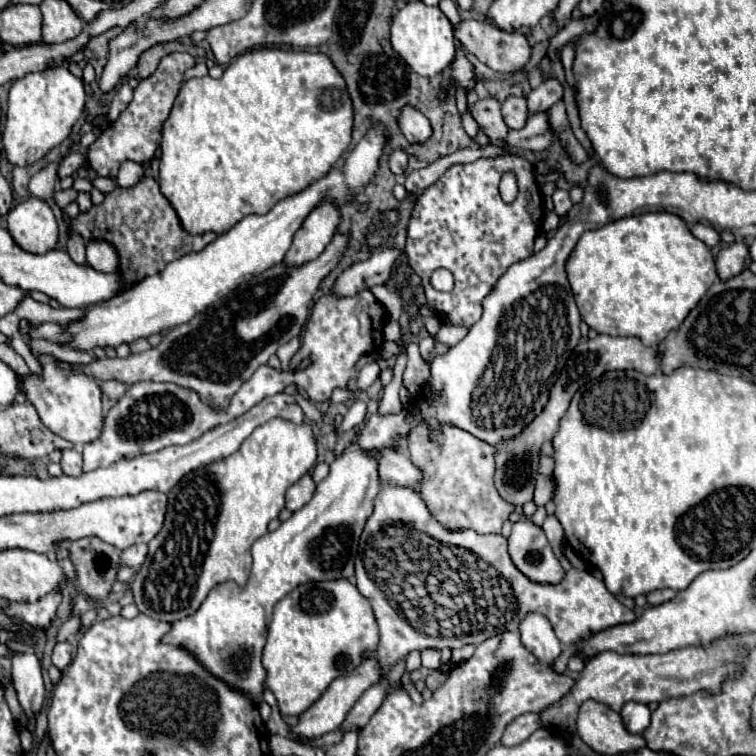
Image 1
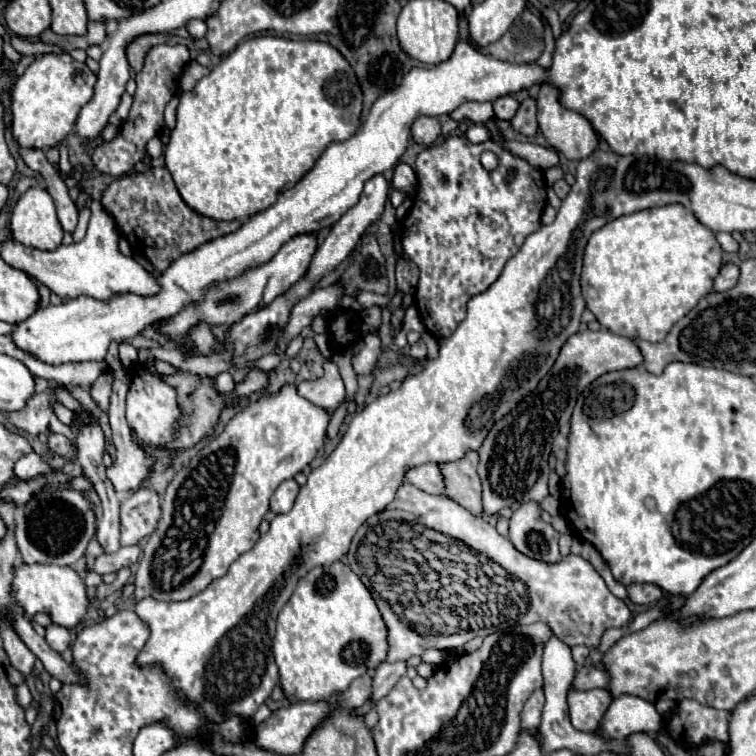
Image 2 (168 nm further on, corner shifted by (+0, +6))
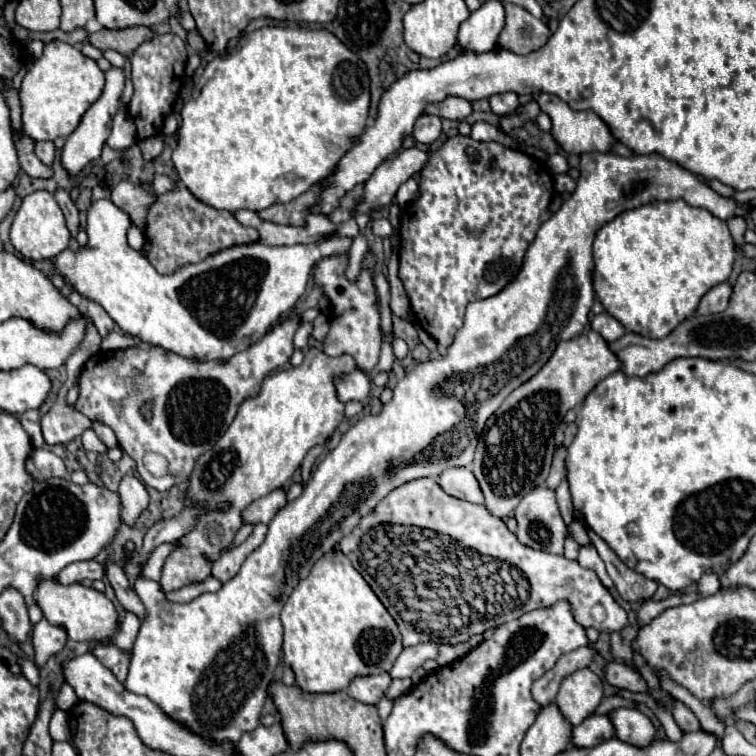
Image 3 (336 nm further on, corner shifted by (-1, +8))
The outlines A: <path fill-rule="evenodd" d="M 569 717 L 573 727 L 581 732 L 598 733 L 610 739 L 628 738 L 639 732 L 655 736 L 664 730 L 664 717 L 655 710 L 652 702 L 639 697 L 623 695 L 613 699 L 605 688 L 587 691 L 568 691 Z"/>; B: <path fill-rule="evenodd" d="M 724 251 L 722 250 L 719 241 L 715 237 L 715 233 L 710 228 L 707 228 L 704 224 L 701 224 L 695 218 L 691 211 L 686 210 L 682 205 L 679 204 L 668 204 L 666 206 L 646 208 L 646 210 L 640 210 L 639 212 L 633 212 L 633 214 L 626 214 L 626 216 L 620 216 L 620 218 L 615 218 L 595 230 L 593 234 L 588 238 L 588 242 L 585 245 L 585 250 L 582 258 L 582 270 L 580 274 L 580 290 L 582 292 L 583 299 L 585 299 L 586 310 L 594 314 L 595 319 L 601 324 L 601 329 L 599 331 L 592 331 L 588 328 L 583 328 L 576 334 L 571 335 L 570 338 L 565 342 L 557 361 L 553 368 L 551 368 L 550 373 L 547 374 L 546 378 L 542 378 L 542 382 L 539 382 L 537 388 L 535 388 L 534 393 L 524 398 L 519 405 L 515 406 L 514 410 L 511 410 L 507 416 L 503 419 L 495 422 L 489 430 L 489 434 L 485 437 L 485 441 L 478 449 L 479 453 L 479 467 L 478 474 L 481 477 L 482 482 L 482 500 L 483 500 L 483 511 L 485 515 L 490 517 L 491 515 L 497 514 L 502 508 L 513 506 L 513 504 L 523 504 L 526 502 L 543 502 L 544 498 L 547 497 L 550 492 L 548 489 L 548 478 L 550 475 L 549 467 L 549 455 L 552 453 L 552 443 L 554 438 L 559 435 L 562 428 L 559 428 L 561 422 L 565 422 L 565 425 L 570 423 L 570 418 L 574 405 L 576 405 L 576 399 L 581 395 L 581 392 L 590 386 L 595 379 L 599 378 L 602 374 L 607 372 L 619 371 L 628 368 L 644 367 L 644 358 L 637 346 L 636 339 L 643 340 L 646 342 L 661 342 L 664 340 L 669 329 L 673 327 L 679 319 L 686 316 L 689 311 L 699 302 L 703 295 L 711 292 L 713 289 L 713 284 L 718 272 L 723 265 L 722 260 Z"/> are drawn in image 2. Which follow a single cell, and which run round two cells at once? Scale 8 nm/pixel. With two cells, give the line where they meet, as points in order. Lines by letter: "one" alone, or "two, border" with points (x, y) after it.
A: two, border (614, 699), (602, 717), (598, 732)
B: two, border (602, 327), (613, 333), (635, 339)

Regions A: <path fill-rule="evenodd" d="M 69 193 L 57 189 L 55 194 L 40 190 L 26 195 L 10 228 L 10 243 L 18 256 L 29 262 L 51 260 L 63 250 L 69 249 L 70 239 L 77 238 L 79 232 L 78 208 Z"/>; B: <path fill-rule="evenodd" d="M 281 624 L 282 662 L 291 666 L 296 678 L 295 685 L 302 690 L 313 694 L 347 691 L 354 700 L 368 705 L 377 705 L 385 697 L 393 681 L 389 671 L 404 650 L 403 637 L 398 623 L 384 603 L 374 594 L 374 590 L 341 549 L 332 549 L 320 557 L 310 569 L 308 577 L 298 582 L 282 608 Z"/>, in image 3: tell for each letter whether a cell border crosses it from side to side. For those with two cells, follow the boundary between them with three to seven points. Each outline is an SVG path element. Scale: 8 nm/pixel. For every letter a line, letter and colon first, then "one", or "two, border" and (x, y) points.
A: two, border (53, 195), (63, 214), (71, 237)
B: two, border (388, 672), (382, 671), (369, 675), (357, 675), (349, 682), (347, 690)

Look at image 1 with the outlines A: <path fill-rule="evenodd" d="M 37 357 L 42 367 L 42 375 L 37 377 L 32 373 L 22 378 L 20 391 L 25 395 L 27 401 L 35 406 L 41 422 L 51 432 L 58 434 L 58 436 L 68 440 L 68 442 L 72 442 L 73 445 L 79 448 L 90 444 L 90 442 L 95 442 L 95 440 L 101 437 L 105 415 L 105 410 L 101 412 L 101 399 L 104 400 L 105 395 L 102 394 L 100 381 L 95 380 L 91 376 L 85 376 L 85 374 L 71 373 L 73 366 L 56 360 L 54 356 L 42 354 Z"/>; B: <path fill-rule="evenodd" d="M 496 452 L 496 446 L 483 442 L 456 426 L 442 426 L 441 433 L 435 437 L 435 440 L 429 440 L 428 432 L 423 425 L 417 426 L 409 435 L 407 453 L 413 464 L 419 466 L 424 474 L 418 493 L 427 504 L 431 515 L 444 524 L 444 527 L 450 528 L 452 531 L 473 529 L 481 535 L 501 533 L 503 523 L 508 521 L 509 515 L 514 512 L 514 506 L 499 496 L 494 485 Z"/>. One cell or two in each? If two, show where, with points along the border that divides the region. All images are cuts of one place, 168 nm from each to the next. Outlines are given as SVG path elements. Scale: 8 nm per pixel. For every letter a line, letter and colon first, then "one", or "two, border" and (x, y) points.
A: one
B: one

